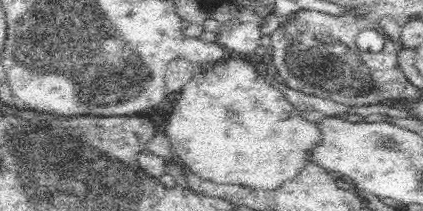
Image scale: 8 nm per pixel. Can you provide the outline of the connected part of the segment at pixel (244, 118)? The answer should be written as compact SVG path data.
M230 58L222 63L199 68L193 79L181 90L180 100L176 101L176 106L173 108L170 119L162 130L170 139L172 151L179 163L181 165L186 164L194 174L218 183L246 184L252 188L262 190L277 188L283 181L292 179L300 171L300 168L308 162L306 151L311 147L316 147L316 144L320 141L320 132L316 130L316 126L300 117L294 107L286 101L284 94L266 84L266 80L258 74L254 65L239 58Z

